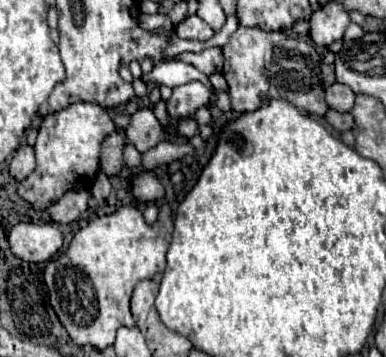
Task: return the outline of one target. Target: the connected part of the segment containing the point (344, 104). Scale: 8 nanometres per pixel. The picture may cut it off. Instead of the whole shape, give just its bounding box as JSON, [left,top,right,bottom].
[325,83,355,113]

